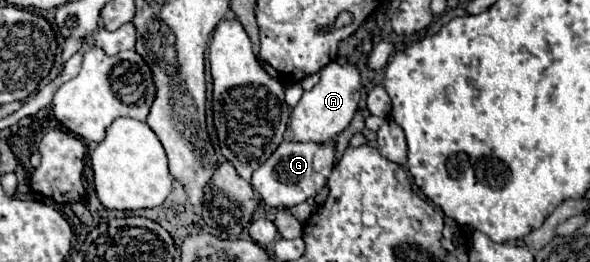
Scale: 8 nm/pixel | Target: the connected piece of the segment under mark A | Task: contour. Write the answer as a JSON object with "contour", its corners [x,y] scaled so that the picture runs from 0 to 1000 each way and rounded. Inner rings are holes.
{"contour":[[[563,233],[553,256],[546,256],[542,309],[522,355],[512,363],[512,378],[492,431],[492,492],[498,508],[498,538],[532,538],[532,546],[563,538],[597,462],[610,393],[610,340],[614,309],[607,248],[600,240],[576,248]]]}

